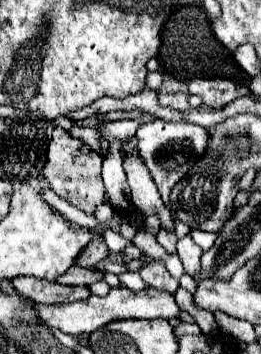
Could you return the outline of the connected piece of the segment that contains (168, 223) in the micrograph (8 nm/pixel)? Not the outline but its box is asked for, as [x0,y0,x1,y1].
[123,141,175,231]

